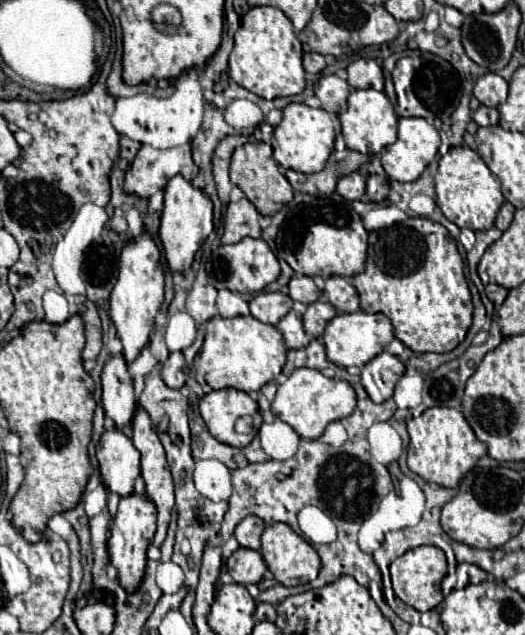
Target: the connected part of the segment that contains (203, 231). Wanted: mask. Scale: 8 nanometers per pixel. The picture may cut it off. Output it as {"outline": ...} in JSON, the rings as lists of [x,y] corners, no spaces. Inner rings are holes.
{"outline":[[[180,175],[170,179],[170,183],[164,189],[164,211],[158,229],[170,271],[186,273],[194,261],[196,249],[200,249],[200,243],[204,243],[213,231],[213,204],[210,203],[210,199],[200,189],[194,189]]]}

